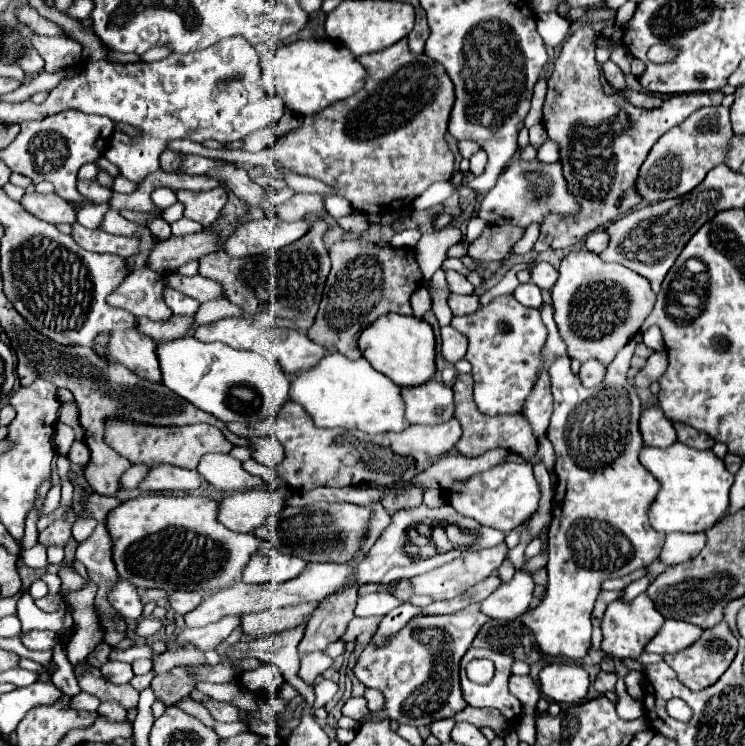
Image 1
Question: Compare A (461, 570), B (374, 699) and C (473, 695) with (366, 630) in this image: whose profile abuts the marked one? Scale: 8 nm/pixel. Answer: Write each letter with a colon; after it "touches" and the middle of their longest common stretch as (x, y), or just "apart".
A: apart
B: apart
C: apart

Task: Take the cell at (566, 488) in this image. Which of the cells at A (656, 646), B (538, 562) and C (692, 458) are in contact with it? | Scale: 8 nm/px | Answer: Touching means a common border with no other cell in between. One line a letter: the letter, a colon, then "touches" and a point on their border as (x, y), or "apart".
A: apart
B: touches (548, 559)
C: touches (656, 494)

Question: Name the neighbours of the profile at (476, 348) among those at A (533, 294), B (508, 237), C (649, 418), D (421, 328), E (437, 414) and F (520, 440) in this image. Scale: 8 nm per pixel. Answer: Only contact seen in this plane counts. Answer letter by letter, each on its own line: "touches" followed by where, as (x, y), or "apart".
A: touches (522, 303)
B: apart
C: apart
D: apart
E: apart
F: touches (480, 410)

